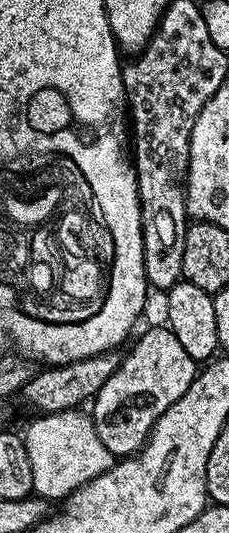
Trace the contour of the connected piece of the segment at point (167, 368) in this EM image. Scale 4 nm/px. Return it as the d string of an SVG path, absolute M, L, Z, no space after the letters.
M160 324L145 331L139 343L132 348L131 355L120 361L117 372L105 380L105 388L101 388L93 399L89 413L95 422L97 436L101 436L101 444L109 448L112 456L138 455L148 445L149 435L156 429L154 426L158 424L159 417L162 414L164 417L181 400L181 396L185 396L196 373L197 363L191 359L189 352L185 352L185 348L181 348L177 336L173 336L166 325Z

